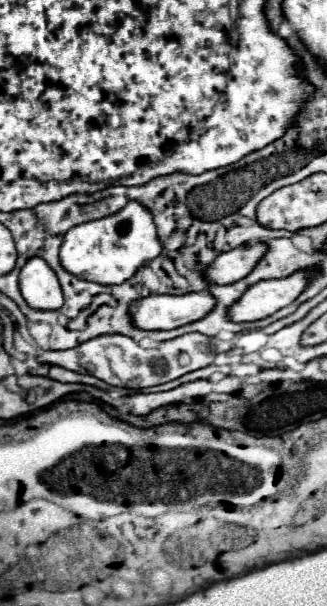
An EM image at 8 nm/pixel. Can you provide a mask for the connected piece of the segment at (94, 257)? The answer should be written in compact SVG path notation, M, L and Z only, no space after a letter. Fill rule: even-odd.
M130 200L112 216L90 220L70 228L60 248L62 266L82 278L98 284L122 284L136 274L138 268L160 256L162 244L158 240L152 212L138 200Z

